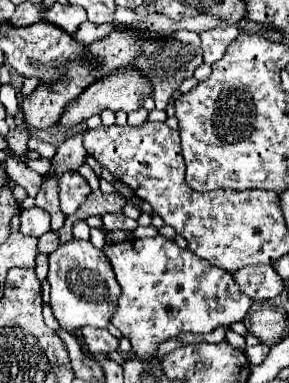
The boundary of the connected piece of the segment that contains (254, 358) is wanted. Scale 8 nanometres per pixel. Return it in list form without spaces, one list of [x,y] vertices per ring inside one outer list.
[[[257,344],[257,346],[247,346],[245,348],[245,356],[251,362],[251,366],[261,364],[263,358],[267,356],[267,352],[269,352],[269,346],[265,346],[265,344]]]

